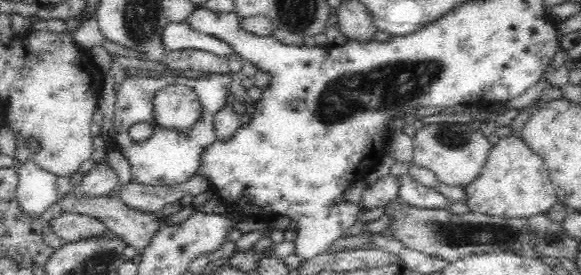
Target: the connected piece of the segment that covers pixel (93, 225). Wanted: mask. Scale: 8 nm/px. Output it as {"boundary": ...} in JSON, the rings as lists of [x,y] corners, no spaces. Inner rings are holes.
{"boundary":[[[64,214],[51,218],[48,225],[64,243],[85,241],[107,231],[106,225],[97,218],[86,215]]]}

